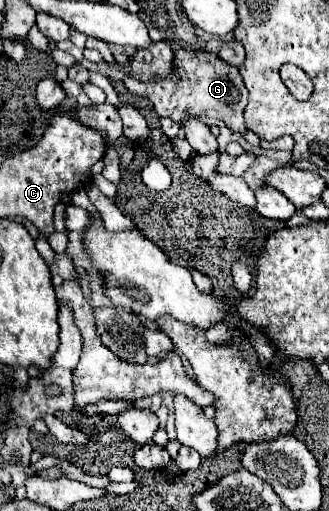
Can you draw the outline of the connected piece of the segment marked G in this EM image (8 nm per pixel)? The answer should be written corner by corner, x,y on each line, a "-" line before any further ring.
180,50
180,52
176,52
176,74
174,76
156,78
148,84
142,84
134,78
126,78
124,86
130,92
148,98
160,116
170,118
174,122
182,122
188,112
194,116
218,118
234,132
246,130
244,108
248,104
248,90
238,74
238,68
222,62
216,54

